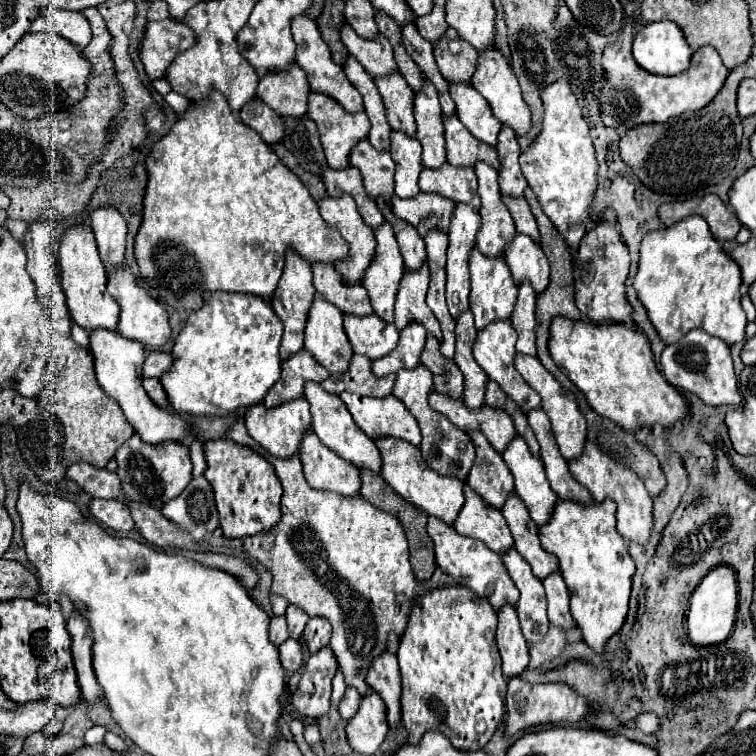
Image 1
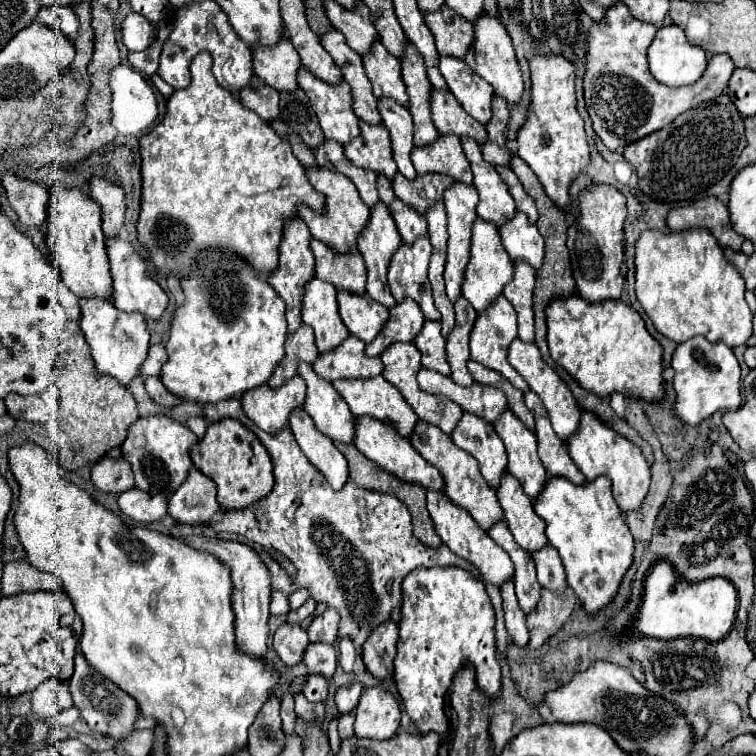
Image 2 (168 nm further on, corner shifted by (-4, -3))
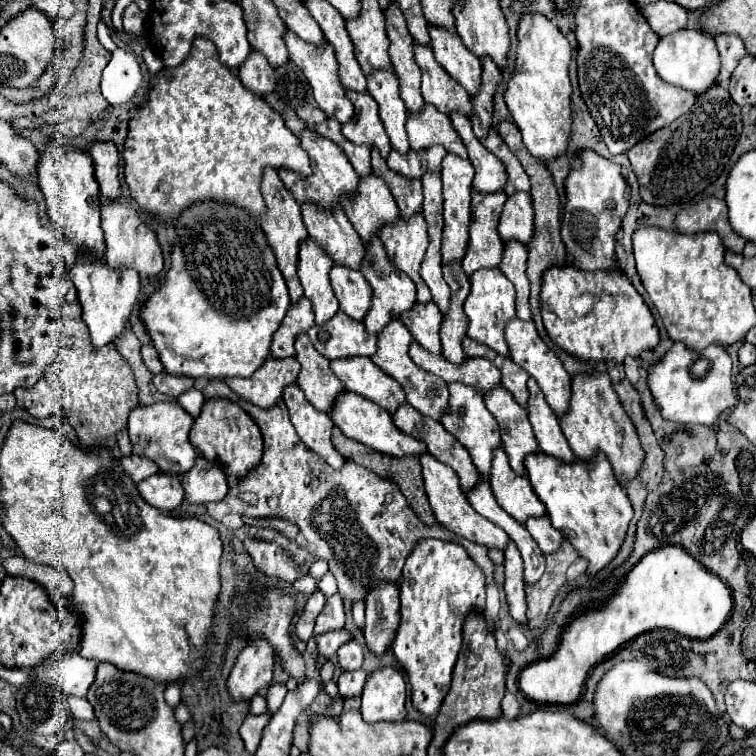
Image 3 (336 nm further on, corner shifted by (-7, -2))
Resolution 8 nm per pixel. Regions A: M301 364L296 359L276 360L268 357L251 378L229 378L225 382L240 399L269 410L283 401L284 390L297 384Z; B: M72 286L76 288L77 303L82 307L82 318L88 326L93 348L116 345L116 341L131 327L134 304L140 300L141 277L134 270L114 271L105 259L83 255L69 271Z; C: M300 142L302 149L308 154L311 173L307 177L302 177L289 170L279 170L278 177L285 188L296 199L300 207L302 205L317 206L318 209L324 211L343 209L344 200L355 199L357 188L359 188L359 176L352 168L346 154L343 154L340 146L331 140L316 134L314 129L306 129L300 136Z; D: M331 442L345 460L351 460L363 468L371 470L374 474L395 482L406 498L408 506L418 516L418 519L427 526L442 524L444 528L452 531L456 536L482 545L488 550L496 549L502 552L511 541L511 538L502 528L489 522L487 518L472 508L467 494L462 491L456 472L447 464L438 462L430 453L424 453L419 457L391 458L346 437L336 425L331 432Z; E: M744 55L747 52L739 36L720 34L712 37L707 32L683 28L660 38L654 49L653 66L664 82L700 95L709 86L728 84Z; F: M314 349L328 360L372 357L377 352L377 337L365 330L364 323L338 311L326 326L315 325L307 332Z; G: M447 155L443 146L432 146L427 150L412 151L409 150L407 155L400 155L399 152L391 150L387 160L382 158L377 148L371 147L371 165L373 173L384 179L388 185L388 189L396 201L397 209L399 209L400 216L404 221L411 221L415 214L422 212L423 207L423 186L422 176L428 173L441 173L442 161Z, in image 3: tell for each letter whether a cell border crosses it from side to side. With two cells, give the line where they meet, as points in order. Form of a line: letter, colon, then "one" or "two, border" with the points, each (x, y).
A: one
B: one
C: one
D: two, border (419, 457), (418, 461), (424, 482), (424, 491), (437, 522)
E: two, border (714, 37), (720, 63), (719, 70), (715, 75), (714, 81), (716, 83)
F: one
G: two, border (387, 160), (386, 164), (403, 177), (418, 177), (420, 179)

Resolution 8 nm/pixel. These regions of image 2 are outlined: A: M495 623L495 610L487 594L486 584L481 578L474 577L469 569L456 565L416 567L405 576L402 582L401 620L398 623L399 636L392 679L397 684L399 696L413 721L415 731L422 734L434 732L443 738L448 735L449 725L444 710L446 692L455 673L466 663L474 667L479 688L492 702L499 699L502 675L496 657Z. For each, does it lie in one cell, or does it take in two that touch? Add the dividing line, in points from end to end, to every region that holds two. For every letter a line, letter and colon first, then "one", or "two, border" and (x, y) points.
A: one

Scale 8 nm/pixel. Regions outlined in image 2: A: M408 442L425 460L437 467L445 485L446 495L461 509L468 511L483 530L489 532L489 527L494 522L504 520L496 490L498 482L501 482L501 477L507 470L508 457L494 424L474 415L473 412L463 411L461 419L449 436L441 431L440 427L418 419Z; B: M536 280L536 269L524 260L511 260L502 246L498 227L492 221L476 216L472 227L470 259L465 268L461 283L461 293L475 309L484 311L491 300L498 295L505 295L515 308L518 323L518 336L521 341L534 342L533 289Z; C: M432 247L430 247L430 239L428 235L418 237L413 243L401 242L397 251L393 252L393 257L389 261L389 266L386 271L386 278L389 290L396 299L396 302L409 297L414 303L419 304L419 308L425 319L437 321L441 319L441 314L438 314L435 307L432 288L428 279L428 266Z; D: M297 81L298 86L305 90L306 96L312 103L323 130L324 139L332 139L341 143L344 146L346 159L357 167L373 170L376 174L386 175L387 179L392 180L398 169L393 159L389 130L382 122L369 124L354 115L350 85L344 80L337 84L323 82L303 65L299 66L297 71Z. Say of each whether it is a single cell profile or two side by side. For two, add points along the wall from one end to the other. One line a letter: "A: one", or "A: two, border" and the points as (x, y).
A: two, border (450, 435), (452, 441), (468, 452), (476, 461), (482, 478), (496, 489)
B: two, border (514, 261), (512, 263), (512, 277), (504, 285), (501, 291), (502, 294)
C: one
D: two, border (360, 120), (358, 122), (358, 133), (344, 146)

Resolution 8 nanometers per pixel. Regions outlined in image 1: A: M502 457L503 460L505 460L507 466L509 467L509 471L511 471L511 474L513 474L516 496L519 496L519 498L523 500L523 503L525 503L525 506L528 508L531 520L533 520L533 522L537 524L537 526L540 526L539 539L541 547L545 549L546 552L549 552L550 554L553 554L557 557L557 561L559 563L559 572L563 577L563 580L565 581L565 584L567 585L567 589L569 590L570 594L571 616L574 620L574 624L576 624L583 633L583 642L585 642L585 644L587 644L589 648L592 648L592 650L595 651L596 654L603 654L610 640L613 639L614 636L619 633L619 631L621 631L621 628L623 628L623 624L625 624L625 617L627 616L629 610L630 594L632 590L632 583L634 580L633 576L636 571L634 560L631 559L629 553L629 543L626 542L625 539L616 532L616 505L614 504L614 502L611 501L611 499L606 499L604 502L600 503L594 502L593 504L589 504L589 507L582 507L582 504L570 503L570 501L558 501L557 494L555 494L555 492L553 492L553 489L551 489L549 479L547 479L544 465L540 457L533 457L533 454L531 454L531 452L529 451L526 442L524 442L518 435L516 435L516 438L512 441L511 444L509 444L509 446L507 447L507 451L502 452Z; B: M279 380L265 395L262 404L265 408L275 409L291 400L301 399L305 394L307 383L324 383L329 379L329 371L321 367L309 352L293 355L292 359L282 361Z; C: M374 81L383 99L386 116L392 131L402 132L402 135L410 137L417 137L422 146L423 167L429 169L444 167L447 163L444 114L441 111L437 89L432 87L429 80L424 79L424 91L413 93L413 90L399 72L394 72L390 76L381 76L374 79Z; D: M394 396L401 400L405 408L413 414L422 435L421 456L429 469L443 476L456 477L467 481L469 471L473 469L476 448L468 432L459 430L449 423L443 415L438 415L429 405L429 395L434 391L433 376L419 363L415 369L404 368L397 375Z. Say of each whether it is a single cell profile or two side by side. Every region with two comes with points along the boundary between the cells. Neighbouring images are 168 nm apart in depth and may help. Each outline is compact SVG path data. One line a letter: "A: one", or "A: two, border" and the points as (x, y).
A: two, border (558, 501), (552, 509), (550, 520), (540, 527)
B: one
C: two, border (415, 93), (413, 114), (416, 136)
D: one

